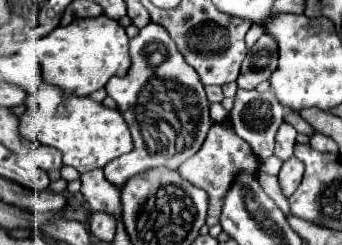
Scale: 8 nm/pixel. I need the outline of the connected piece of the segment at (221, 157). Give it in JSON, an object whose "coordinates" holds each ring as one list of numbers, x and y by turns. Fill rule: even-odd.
{"coordinates":[[213,123,211,129,209,129,209,137,205,139,205,145,197,151,197,155,189,157,189,161,185,161,177,171,191,185,207,191,207,195,209,195,207,225,213,227,213,225,219,223,219,215,221,215,221,209,223,209,223,199,225,199,227,191,231,189,231,185,235,183,237,175,241,175,241,173,257,173,257,169,259,169,259,161,257,161,257,155,253,153,253,149,249,147,249,143,243,141,233,131,233,127]]}

